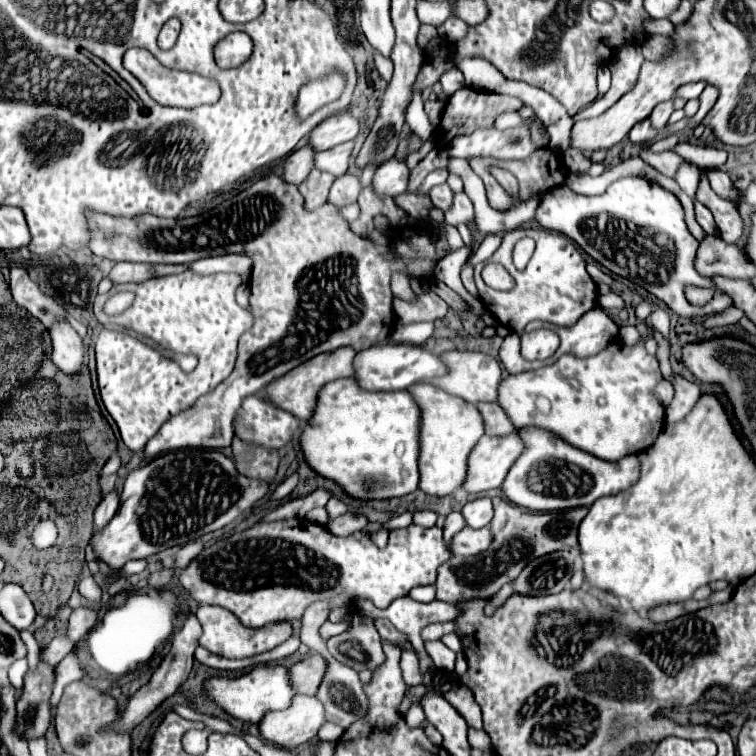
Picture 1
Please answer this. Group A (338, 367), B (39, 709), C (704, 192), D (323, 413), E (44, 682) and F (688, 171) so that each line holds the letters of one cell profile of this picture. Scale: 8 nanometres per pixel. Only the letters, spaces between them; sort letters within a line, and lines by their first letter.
A
B E
C
D
F

